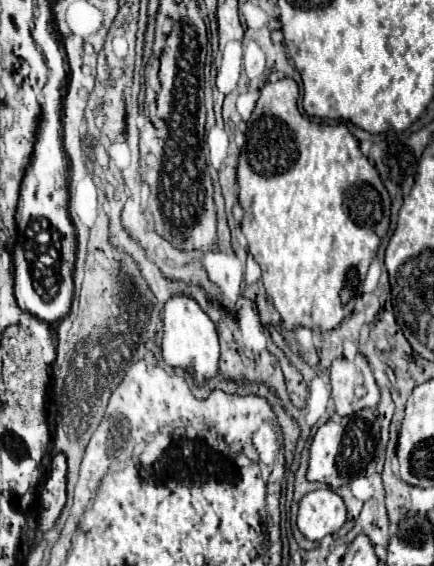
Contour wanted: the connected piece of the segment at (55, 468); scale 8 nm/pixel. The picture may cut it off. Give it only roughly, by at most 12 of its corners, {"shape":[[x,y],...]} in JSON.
{"shape":[[54,456],[40,502],[48,532],[66,502],[66,458]]}

